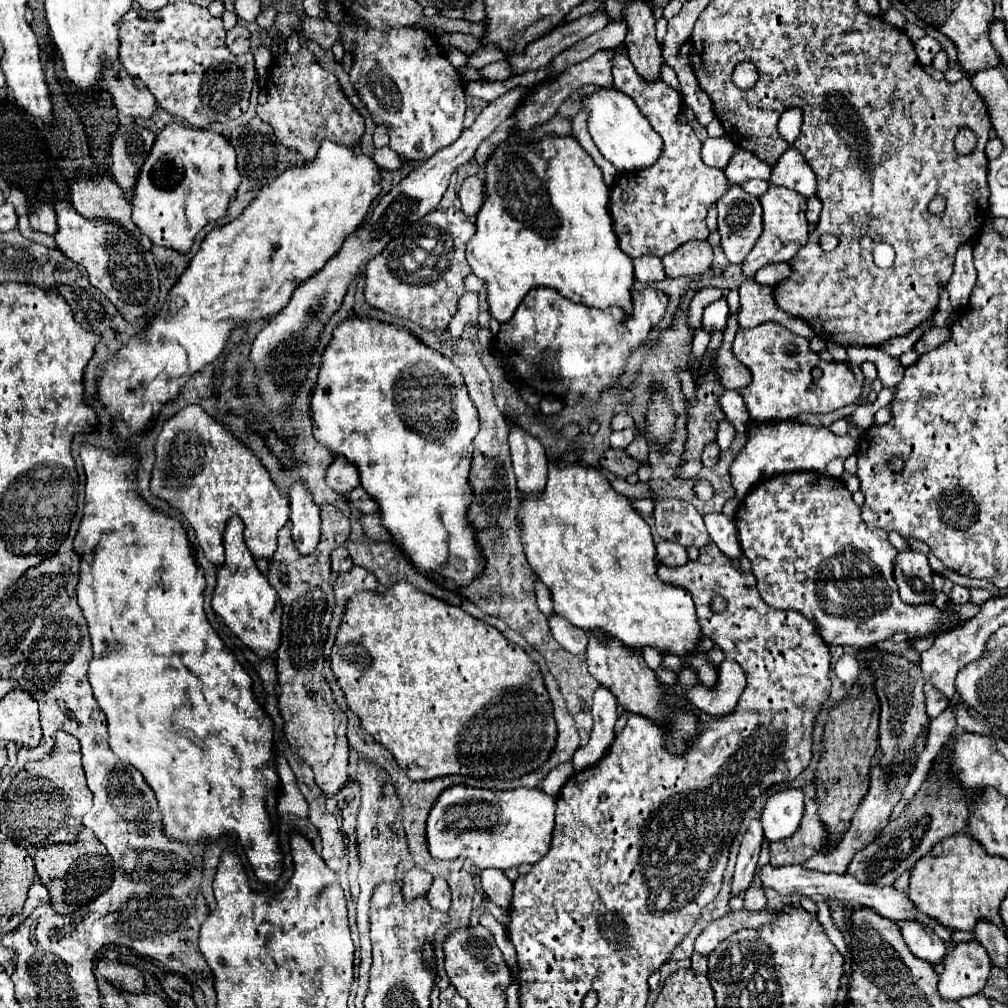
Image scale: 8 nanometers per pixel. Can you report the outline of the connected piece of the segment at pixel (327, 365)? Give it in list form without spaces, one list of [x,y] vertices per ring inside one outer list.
[[[349,317],[345,319],[341,325],[337,325],[333,329],[333,337],[327,345],[327,349],[321,355],[321,367],[319,367],[319,375],[311,393],[311,421],[313,421],[313,435],[319,443],[323,443],[329,451],[345,455],[357,469],[361,475],[361,485],[365,487],[365,491],[379,503],[381,507],[381,515],[383,515],[383,525],[389,529],[389,533],[401,541],[401,549],[405,553],[405,557],[429,579],[441,583],[447,589],[455,589],[455,587],[463,587],[469,581],[473,581],[481,571],[483,571],[483,559],[477,551],[475,545],[475,533],[473,527],[467,523],[465,515],[467,515],[467,505],[473,499],[471,493],[471,485],[469,485],[469,465],[471,465],[471,457],[461,457],[461,451],[471,451],[471,443],[473,437],[479,431],[479,417],[477,417],[477,409],[473,405],[473,401],[467,395],[467,387],[463,381],[463,375],[459,371],[459,367],[455,367],[449,359],[445,359],[441,353],[429,349],[425,343],[421,343],[421,339],[417,339],[407,327],[401,325],[393,325],[393,323],[383,323],[371,317]]]

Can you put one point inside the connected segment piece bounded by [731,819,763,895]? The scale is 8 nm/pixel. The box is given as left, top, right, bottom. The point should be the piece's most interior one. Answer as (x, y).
(751, 845)

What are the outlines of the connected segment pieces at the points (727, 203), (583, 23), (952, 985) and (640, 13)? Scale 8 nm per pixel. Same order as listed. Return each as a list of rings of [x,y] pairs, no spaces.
[[[733,185],[719,201],[719,233],[723,253],[731,263],[741,265],[763,231],[761,203],[757,197]]]
[[[605,9],[587,13],[575,21],[567,21],[567,23],[559,25],[557,29],[553,29],[551,33],[547,33],[543,39],[529,43],[523,55],[511,55],[509,63],[517,75],[531,71],[531,69],[537,71],[541,67],[549,65],[561,51],[569,49],[573,43],[581,41],[585,35],[591,35],[591,33],[607,27],[609,21],[611,21],[611,17]]]
[[[971,941],[955,945],[945,955],[943,967],[939,975],[939,995],[941,999],[959,1001],[983,991],[993,963],[981,945]]]
[[[633,1],[625,11],[625,23],[629,25],[627,37],[625,37],[625,49],[627,55],[635,67],[635,71],[645,81],[657,81],[663,57],[661,57],[661,45],[655,39],[655,17],[651,13],[651,7],[643,1]]]

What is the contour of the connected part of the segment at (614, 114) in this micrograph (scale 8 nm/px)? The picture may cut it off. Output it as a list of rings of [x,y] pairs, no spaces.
[[[597,89],[593,95],[585,97],[585,109],[589,109],[589,133],[601,151],[601,155],[613,163],[621,173],[643,171],[645,167],[657,163],[663,151],[661,135],[653,131],[649,121],[635,107],[633,99],[615,89]]]

